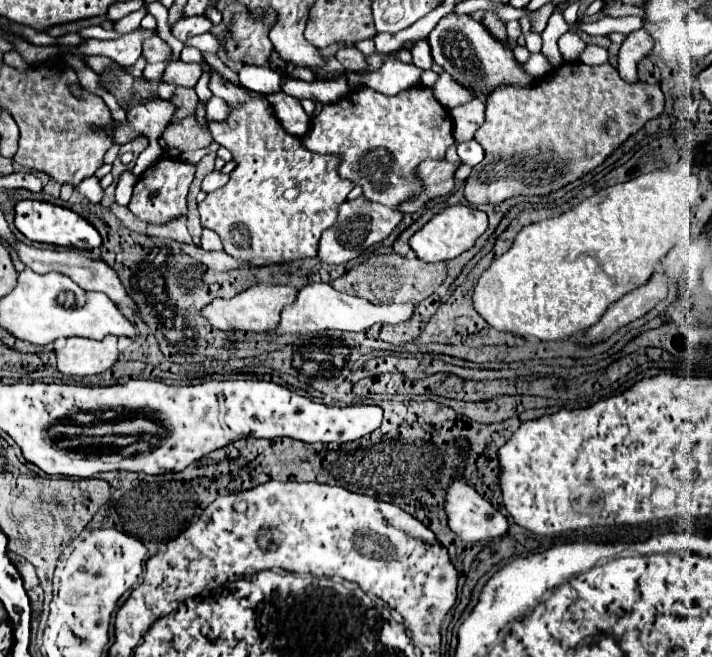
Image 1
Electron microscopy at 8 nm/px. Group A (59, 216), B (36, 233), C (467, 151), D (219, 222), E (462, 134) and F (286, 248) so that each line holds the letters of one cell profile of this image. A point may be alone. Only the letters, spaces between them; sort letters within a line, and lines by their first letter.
A B
C
D F
E

